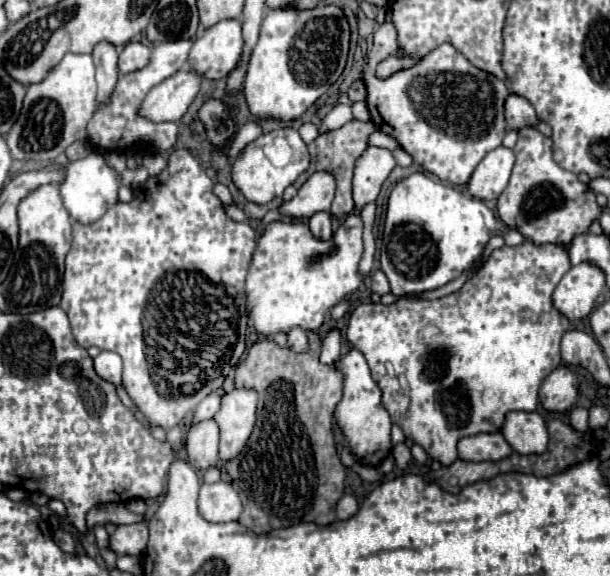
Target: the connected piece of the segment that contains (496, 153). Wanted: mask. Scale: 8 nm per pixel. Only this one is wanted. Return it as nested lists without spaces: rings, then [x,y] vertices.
[[[499,146],[491,150],[475,168],[467,188],[471,196],[479,200],[495,200],[509,184],[509,176],[515,164],[513,150]]]

